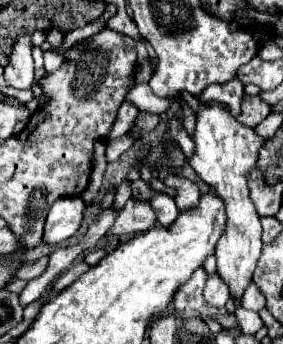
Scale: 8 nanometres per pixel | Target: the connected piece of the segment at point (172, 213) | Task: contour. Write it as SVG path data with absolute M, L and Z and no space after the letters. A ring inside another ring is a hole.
M157 193L151 199L151 207L157 213L157 221L161 227L171 227L179 215L175 201L167 193Z

